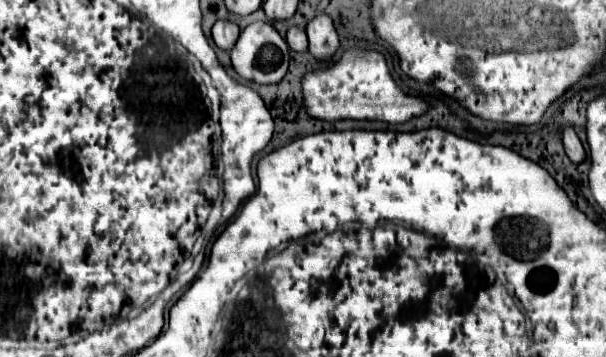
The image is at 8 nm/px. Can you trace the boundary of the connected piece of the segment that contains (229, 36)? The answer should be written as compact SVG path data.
M217 20L213 26L213 42L223 50L231 50L239 34L241 34L241 28L231 20Z

